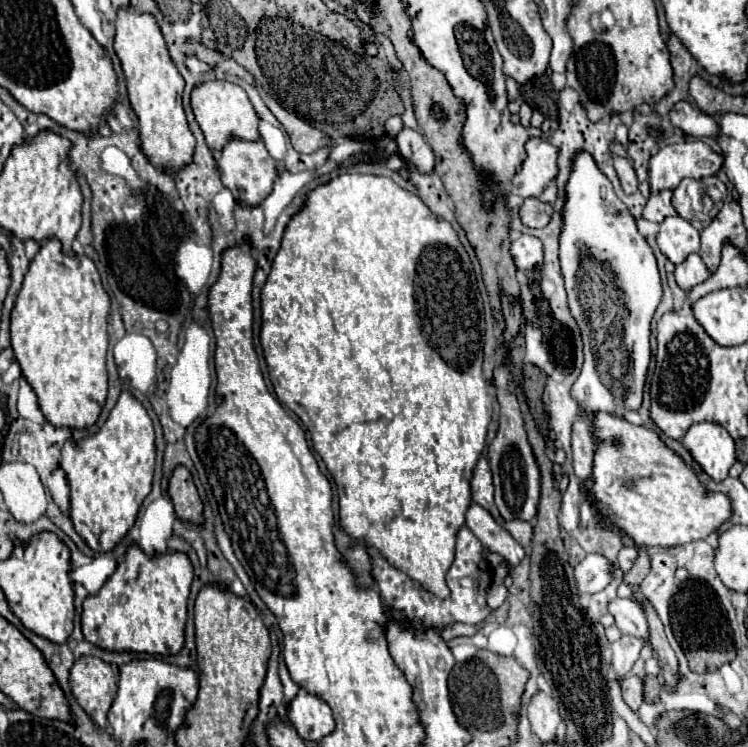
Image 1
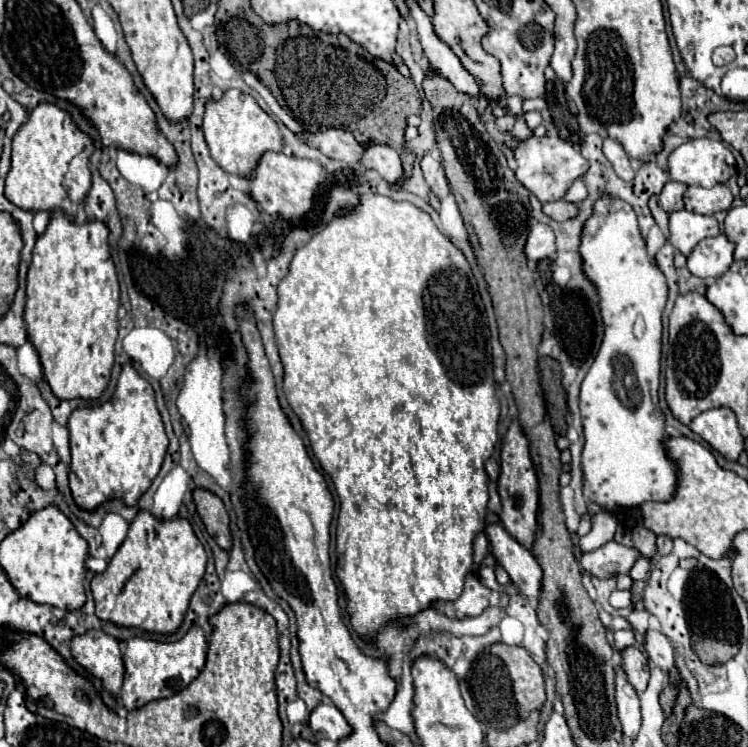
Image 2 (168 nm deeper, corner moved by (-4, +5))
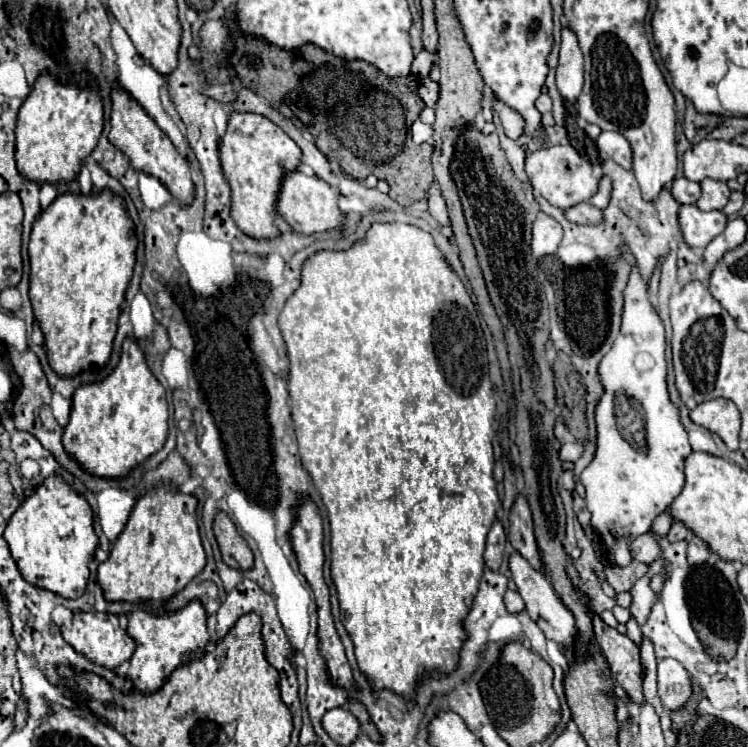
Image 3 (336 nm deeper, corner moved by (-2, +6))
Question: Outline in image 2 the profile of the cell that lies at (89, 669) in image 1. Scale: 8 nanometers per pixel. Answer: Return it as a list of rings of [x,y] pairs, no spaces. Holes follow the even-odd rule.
[[[89,631],[71,641],[75,661],[97,677],[105,691],[119,693],[123,683],[123,659],[119,641],[103,631]]]

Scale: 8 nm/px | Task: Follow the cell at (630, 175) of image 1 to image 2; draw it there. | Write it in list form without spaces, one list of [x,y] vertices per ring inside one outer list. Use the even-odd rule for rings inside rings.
[[[605,139],[605,143],[603,143],[603,153],[605,153],[605,157],[613,163],[615,173],[617,173],[623,181],[633,181],[635,171],[633,171],[633,167],[631,167],[631,161],[629,161],[625,149],[623,149],[617,141]]]

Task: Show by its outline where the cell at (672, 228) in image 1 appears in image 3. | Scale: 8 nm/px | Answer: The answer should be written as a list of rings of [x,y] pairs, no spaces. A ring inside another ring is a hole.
[[[695,204],[679,208],[679,224],[685,242],[691,248],[705,248],[715,236],[725,230],[727,216],[721,210],[703,212]]]

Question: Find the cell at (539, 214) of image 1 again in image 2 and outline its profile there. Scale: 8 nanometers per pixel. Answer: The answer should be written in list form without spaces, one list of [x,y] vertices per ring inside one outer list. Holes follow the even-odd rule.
[[[563,199],[559,201],[549,201],[549,203],[543,203],[543,213],[555,221],[567,221],[571,217],[577,215],[577,205],[575,203],[567,203]]]

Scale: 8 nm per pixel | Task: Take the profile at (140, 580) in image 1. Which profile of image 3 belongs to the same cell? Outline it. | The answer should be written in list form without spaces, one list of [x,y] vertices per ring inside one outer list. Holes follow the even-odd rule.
[[[171,484],[147,490],[135,502],[125,530],[105,562],[99,564],[99,584],[107,600],[161,604],[187,586],[205,568],[205,550],[197,526],[197,498],[181,494]]]

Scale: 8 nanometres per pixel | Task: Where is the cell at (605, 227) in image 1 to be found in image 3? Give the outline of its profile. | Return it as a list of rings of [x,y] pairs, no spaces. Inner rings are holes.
[[[625,248],[623,256],[633,266],[631,280],[625,288],[623,324],[613,348],[599,364],[605,394],[595,410],[597,452],[593,462],[579,476],[579,482],[587,490],[585,502],[591,512],[591,526],[605,548],[607,562],[613,566],[633,562],[629,552],[631,542],[649,532],[653,520],[679,496],[685,484],[683,464],[691,454],[679,410],[667,390],[663,322],[649,300],[647,284],[637,272],[635,258]]]

